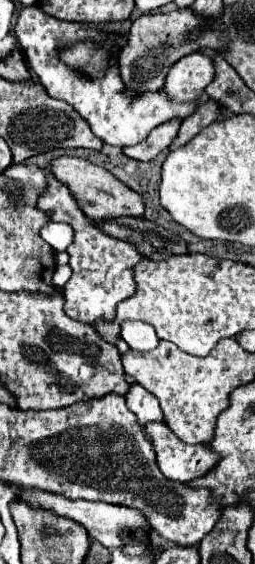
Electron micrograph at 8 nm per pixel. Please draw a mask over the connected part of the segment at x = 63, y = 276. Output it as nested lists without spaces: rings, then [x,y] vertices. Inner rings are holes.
[[[58,265],[55,268],[52,281],[58,288],[63,288],[72,275],[69,265]]]

